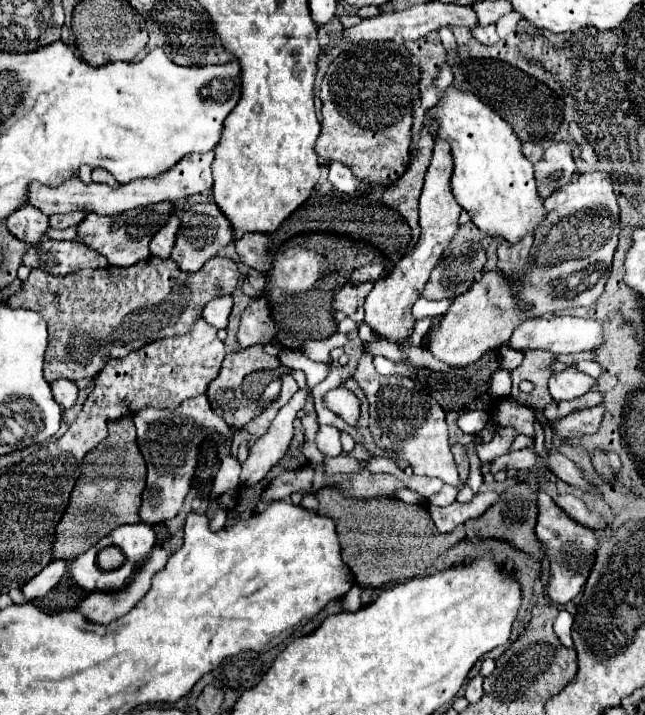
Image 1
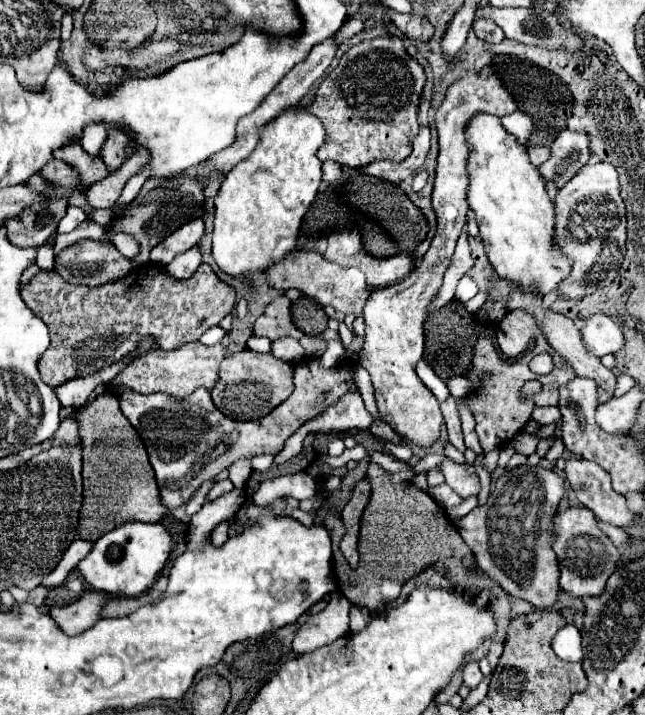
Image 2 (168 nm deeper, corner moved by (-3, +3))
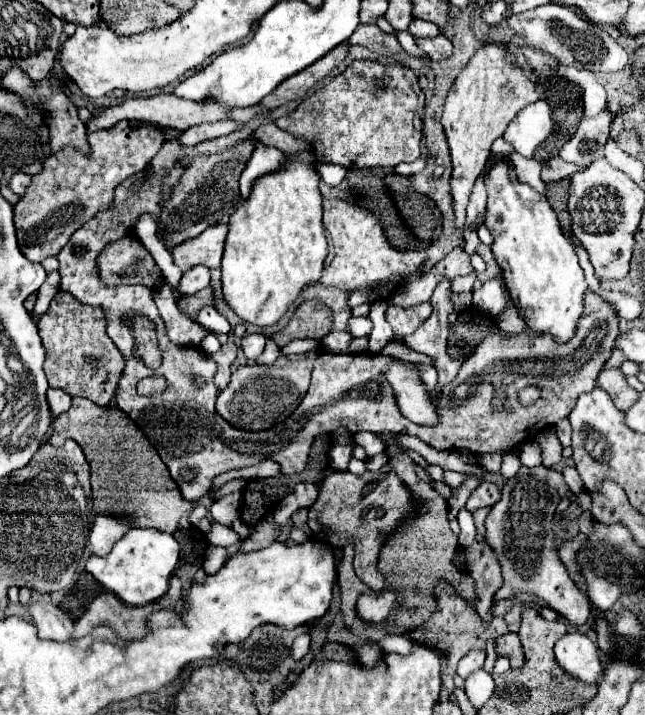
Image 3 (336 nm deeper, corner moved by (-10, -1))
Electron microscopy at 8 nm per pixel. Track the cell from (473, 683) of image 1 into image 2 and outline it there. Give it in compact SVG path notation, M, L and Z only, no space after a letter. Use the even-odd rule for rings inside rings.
M471 660L463 666L463 684L467 684L469 688L475 688L481 682L481 678L483 678L483 674L475 660Z

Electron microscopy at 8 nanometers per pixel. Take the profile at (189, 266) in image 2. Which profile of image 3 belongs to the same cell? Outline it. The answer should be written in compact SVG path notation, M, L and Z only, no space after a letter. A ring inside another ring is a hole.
M194 266L190 268L190 272L182 274L176 290L182 294L196 294L208 284L210 284L210 270L206 270L206 266Z

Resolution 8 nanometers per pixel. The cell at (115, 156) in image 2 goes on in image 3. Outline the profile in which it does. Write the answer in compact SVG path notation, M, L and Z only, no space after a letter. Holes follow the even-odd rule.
M122 120L108 130L90 132L88 142L92 146L92 156L82 156L74 148L66 148L46 158L42 170L32 176L32 184L14 206L18 244L22 254L32 262L56 256L84 222L88 222L98 210L110 206L114 188L124 176L134 176L150 164L164 144L164 134L152 124L136 126L130 120ZM68 184L74 184L74 196Z

